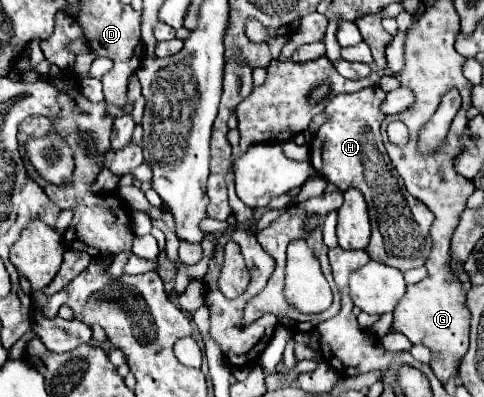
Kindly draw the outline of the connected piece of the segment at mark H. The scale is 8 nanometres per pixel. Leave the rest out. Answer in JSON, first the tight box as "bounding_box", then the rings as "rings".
{"bounding_box":[310,87,434,271],"rings":[[[368,87],[350,95],[334,97],[324,109],[330,119],[316,131],[316,139],[310,145],[310,163],[316,173],[322,173],[322,177],[340,191],[346,191],[348,187],[362,191],[372,223],[372,237],[366,247],[368,255],[388,267],[408,271],[422,267],[430,255],[432,239],[428,229],[434,215],[422,201],[404,189],[400,175],[388,161],[380,135],[380,125],[386,117],[380,113],[384,97],[386,93],[380,87]]]}

